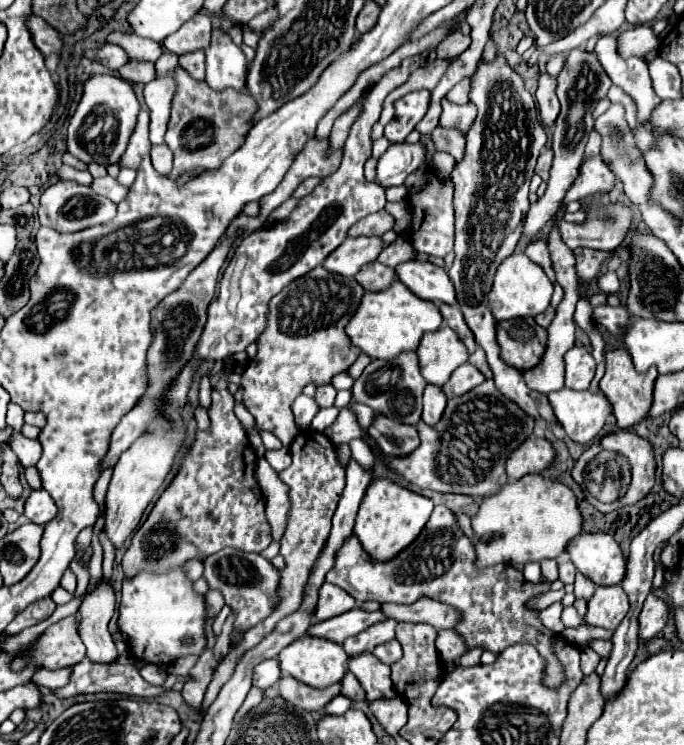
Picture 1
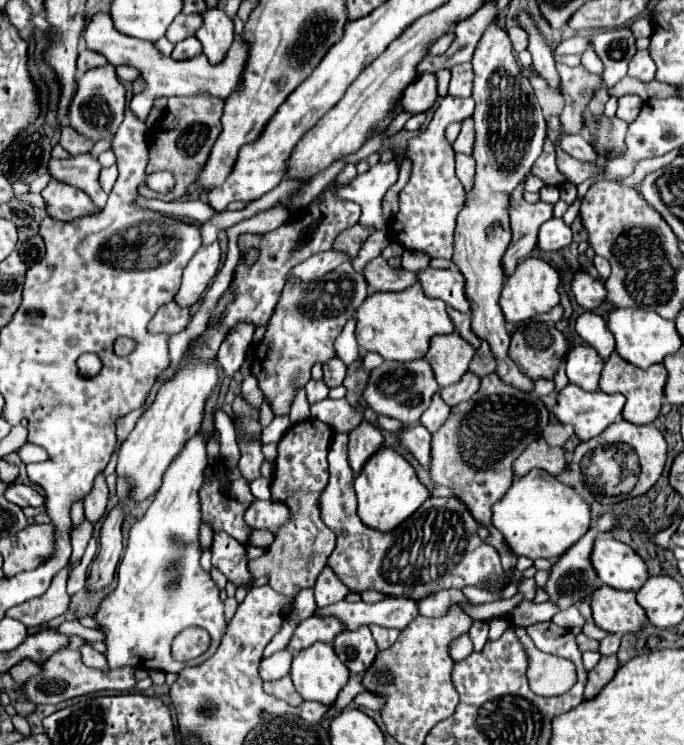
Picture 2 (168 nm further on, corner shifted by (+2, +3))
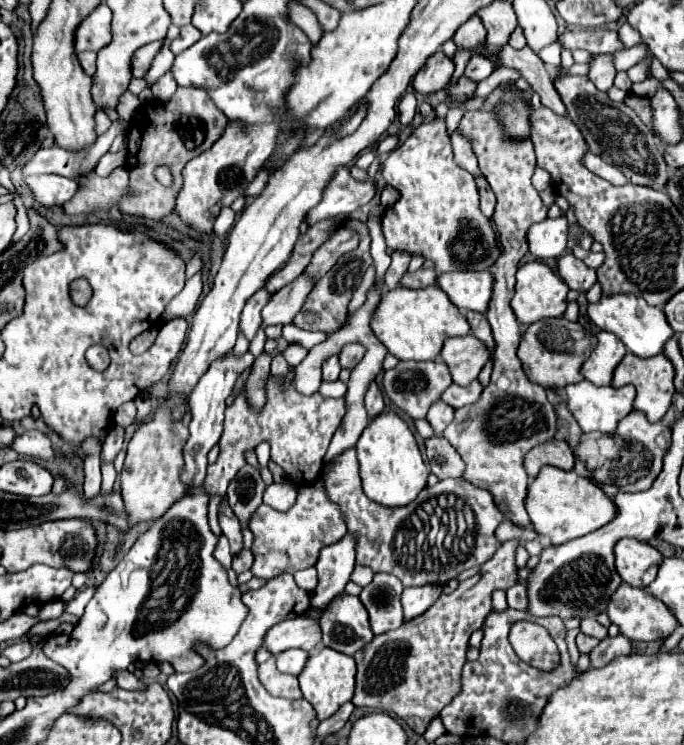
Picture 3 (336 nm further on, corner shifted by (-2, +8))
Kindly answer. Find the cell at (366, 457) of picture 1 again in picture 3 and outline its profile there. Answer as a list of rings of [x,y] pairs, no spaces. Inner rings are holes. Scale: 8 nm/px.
[[[338,379],[338,381],[322,381],[320,393],[322,393],[324,397],[334,397],[334,399],[344,397],[344,393],[346,393],[346,383],[340,381],[340,379]]]

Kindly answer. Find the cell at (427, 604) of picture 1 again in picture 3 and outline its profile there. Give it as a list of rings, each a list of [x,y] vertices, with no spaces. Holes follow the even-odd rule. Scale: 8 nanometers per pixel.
[[[356,565],[354,571],[352,571],[352,581],[358,583],[358,585],[362,585],[362,587],[368,585],[372,577],[374,577],[374,573],[368,567],[364,567],[364,565]]]

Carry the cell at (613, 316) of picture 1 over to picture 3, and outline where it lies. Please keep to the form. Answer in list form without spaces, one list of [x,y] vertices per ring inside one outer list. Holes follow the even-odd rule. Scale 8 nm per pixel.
[[[568,253],[566,257],[560,257],[558,263],[558,273],[560,277],[564,279],[564,283],[570,287],[570,289],[576,289],[576,291],[588,291],[594,283],[596,283],[596,271],[586,267],[580,259],[576,259],[572,253]]]

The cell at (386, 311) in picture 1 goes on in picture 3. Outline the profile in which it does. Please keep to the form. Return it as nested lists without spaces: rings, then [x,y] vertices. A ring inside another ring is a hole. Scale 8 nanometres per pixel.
[[[438,285],[424,289],[396,287],[386,291],[374,313],[372,329],[376,337],[386,345],[386,349],[402,361],[434,361],[438,359],[446,339],[464,337],[470,333],[466,317]]]

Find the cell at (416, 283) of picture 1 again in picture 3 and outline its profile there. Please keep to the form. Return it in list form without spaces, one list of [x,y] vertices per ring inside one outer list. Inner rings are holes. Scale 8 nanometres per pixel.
[[[452,271],[440,273],[438,287],[450,297],[460,311],[484,313],[494,287],[494,277],[488,271]]]

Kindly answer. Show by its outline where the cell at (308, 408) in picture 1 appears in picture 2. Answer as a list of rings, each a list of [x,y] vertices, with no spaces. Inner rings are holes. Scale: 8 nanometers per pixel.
[[[310,380],[308,384],[306,384],[306,396],[308,396],[308,402],[310,404],[316,404],[318,400],[324,400],[326,396],[328,396],[328,388],[324,386],[324,382],[322,380]]]

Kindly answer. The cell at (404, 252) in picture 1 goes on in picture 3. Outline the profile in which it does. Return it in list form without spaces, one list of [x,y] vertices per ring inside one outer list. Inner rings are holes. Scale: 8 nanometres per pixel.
[[[394,251],[390,257],[392,257],[392,263],[386,271],[386,285],[388,285],[388,289],[394,289],[394,287],[398,287],[402,275],[408,271],[410,255],[402,253],[402,251]]]

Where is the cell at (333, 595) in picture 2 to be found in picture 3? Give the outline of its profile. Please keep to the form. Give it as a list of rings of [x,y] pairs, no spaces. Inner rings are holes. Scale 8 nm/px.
[[[346,533],[338,543],[332,543],[320,551],[316,561],[318,571],[318,585],[314,593],[310,593],[312,607],[326,607],[332,597],[344,591],[346,583],[350,581],[350,573],[354,569],[356,559],[356,535]]]

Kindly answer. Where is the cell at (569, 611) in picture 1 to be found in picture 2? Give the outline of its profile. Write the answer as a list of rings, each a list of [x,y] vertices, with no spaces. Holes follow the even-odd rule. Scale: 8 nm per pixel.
[[[524,600],[514,612],[512,612],[512,620],[516,620],[516,624],[522,626],[530,626],[534,622],[548,622],[552,620],[554,614],[558,614],[560,608],[554,608],[554,604],[544,602],[544,604],[530,604],[528,600]]]

